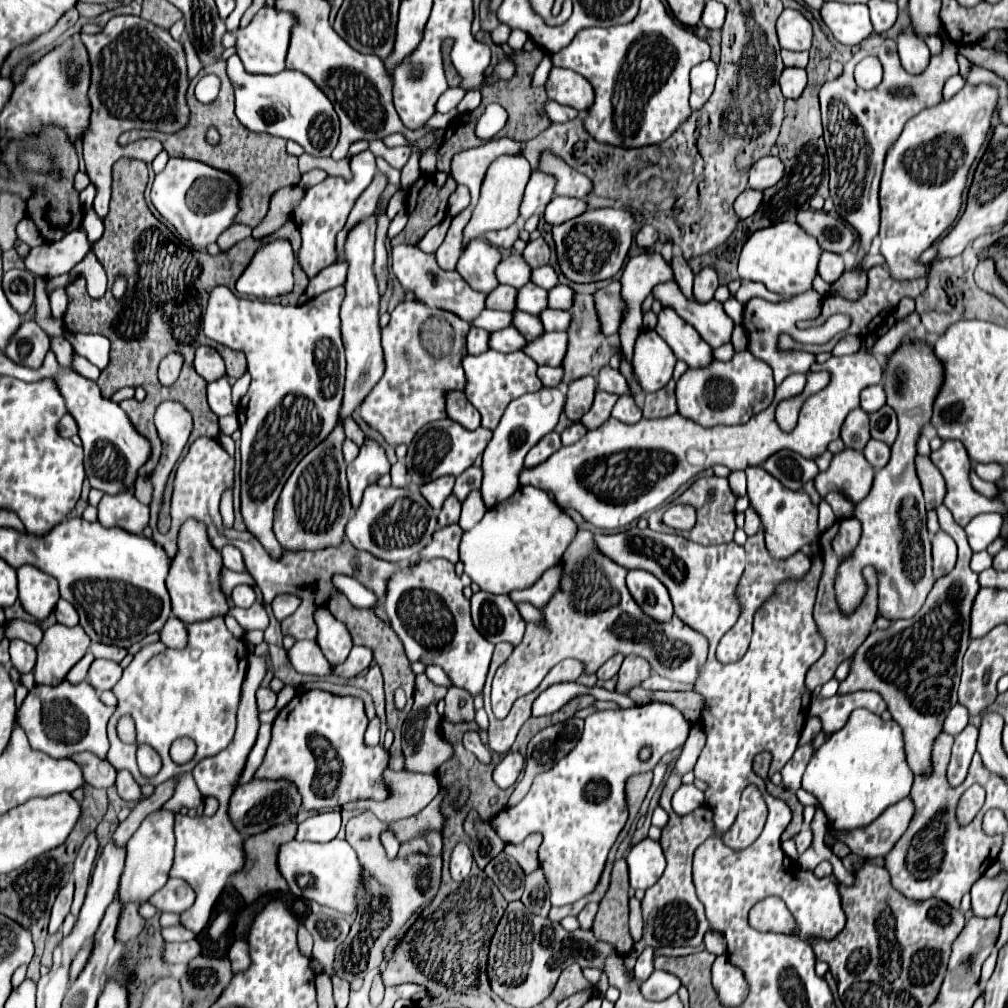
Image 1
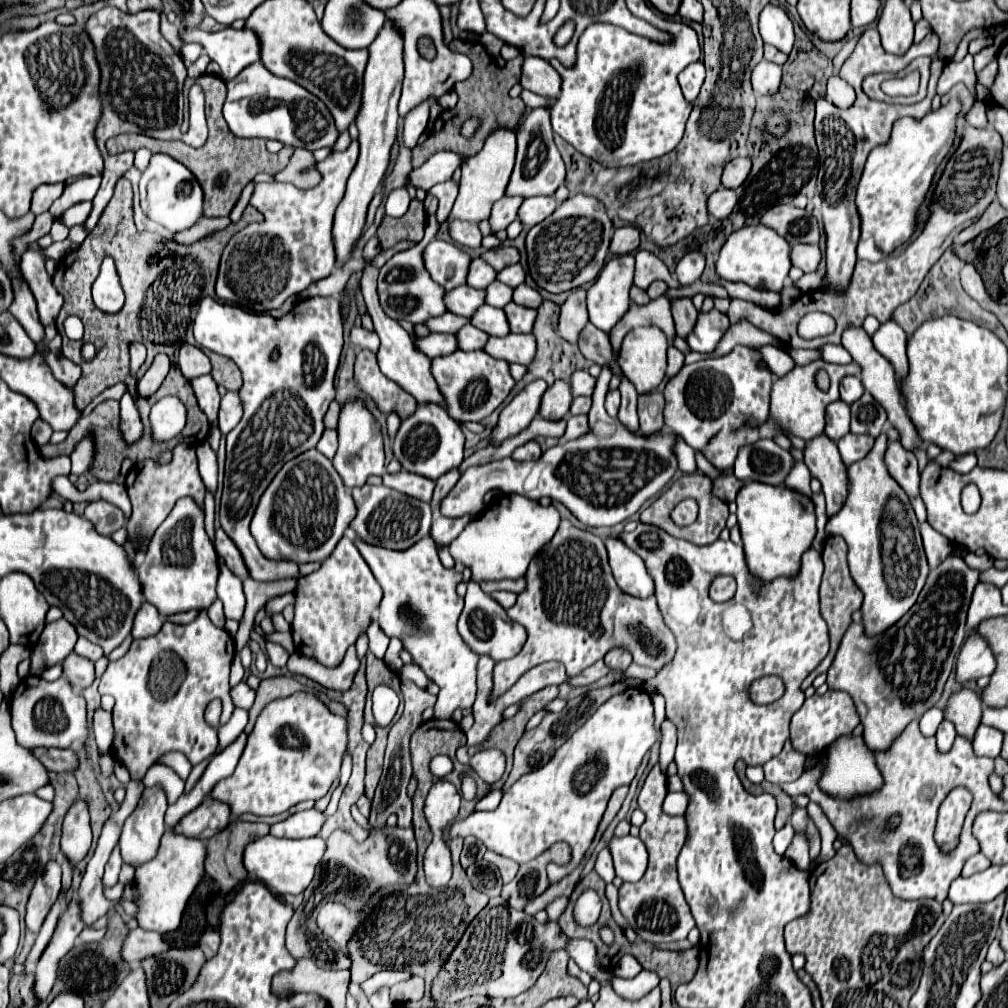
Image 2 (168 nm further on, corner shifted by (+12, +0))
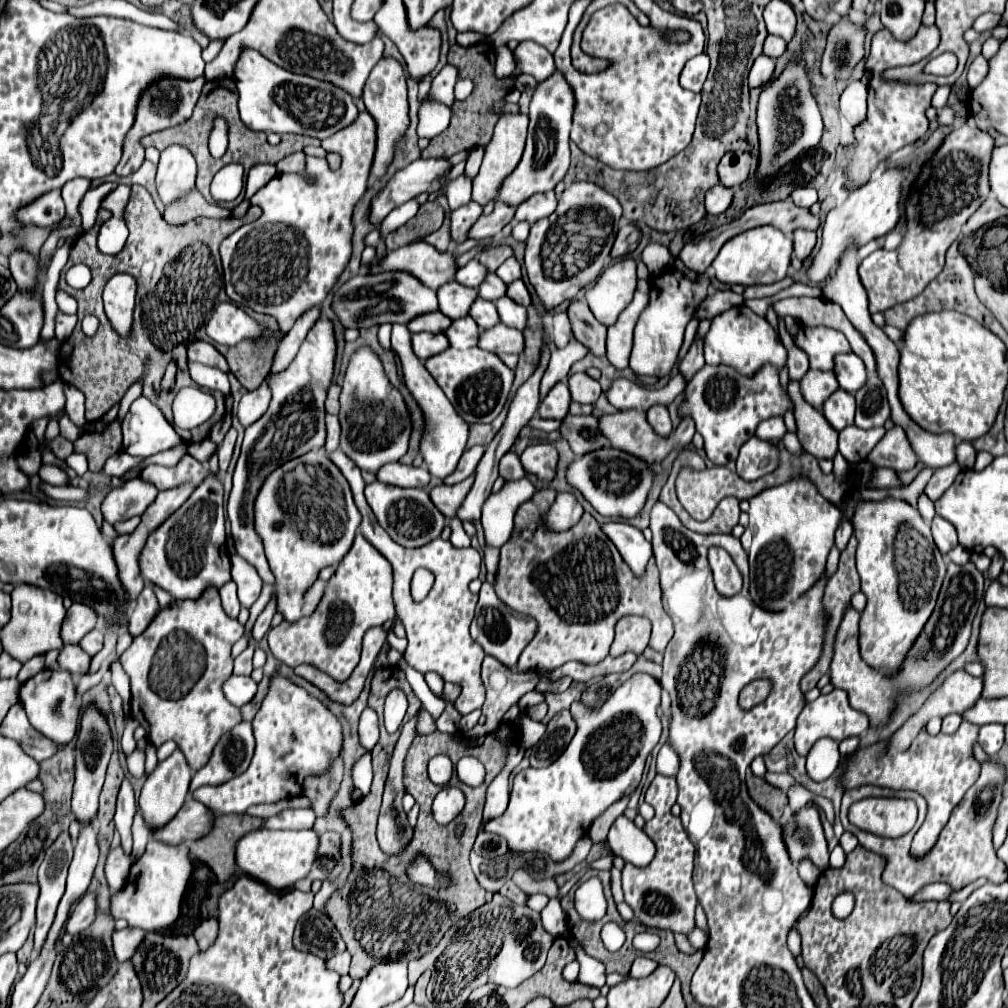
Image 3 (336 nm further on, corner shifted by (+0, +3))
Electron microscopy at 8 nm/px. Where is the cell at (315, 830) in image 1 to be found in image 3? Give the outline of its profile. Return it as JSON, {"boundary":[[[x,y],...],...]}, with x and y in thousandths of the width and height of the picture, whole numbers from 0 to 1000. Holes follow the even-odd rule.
{"boundary":[[[286,803],[278,809],[264,813],[264,822],[310,822],[313,807],[310,803]]]}

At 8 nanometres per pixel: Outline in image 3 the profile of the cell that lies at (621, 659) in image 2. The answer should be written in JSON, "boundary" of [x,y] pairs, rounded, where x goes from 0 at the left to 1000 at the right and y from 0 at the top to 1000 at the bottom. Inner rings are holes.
{"boundary":[[[623,610],[611,618],[611,632],[605,642],[607,652],[615,652],[623,646],[637,650],[645,634],[645,616],[639,612]]]}

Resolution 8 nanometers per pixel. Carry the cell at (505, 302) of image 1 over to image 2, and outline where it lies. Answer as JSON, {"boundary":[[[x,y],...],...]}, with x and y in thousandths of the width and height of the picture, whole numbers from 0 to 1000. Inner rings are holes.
{"boundary":[[[462,282],[452,284],[440,292],[440,302],[442,302],[444,310],[466,315],[468,310],[472,310],[472,306],[476,306],[480,302],[480,288],[466,286]]]}

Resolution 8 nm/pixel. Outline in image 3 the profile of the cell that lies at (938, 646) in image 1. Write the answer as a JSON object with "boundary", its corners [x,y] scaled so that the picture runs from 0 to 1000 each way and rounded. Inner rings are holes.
{"boundary":[[[940,559],[940,566],[929,596],[929,604],[925,606],[925,612],[919,616],[913,632],[909,632],[905,644],[899,648],[895,660],[891,666],[877,670],[873,664],[865,664],[855,652],[853,652],[853,640],[851,640],[851,616],[853,608],[847,604],[841,604],[837,610],[837,616],[831,624],[831,634],[829,634],[829,646],[827,654],[823,660],[823,676],[827,682],[833,682],[841,688],[843,699],[855,707],[861,709],[865,721],[877,721],[881,719],[893,689],[903,689],[909,686],[919,684],[950,650],[956,648],[960,636],[962,636],[962,626],[964,626],[964,616],[970,606],[970,600],[976,590],[976,570],[968,564],[966,559],[960,561],[948,561]]]}

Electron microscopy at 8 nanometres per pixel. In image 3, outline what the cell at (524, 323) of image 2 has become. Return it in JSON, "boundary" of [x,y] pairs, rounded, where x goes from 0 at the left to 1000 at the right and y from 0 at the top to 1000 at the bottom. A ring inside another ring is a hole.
{"boundary":[[[496,295],[492,299],[492,307],[494,307],[494,313],[496,313],[496,318],[504,324],[510,324],[510,326],[516,326],[520,328],[522,326],[522,307],[518,303],[512,303],[506,295]]]}

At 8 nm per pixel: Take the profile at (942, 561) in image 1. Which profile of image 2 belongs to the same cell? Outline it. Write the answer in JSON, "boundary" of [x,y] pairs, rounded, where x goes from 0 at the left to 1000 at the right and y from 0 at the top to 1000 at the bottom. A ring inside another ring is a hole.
{"boundary":[[[917,518],[913,522],[913,528],[915,528],[921,560],[923,560],[923,563],[929,563],[935,556],[938,556],[942,552],[944,540],[942,540],[942,536],[938,532],[935,532],[933,528],[929,528],[921,518]]]}

